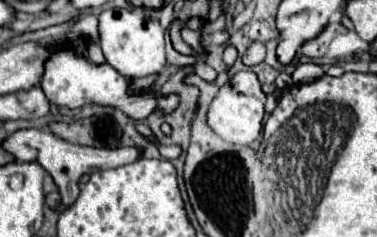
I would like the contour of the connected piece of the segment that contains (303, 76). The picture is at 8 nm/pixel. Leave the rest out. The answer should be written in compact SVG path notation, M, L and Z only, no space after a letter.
M309 62L309 64L301 64L301 66L297 66L297 68L293 70L291 78L293 78L293 82L299 84L299 82L313 82L313 80L321 78L323 74L325 74L323 66Z

